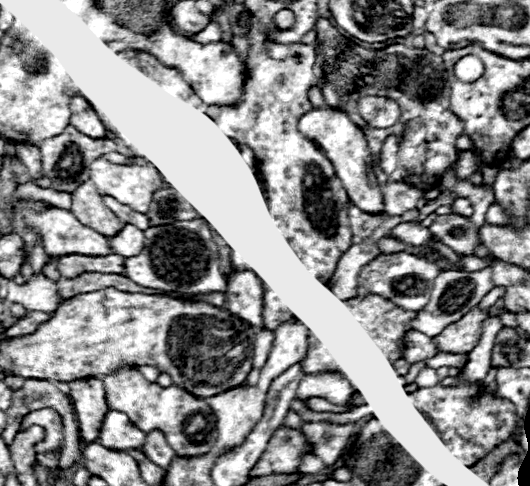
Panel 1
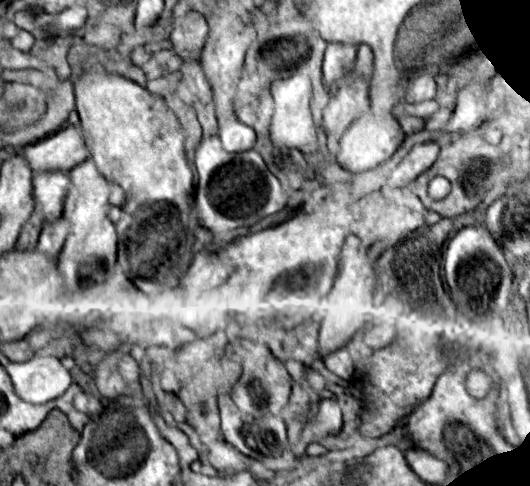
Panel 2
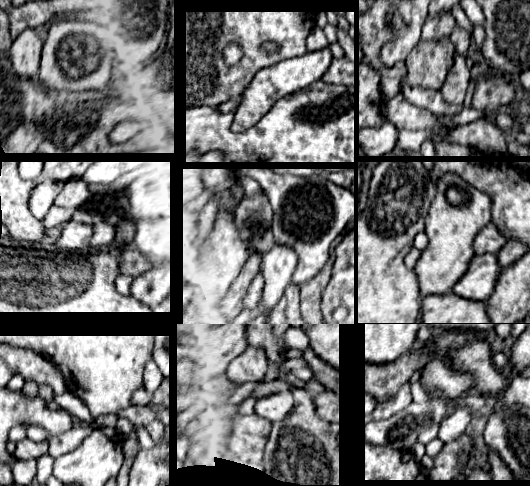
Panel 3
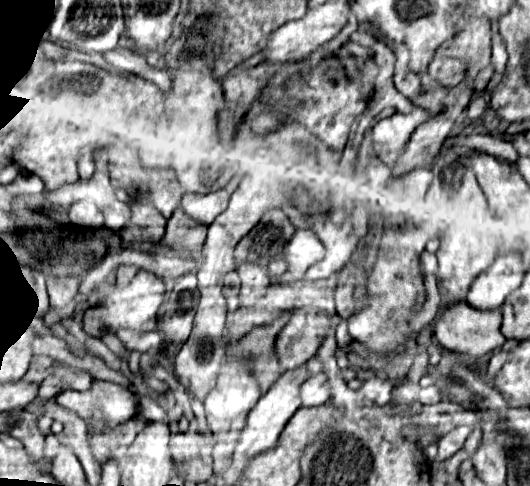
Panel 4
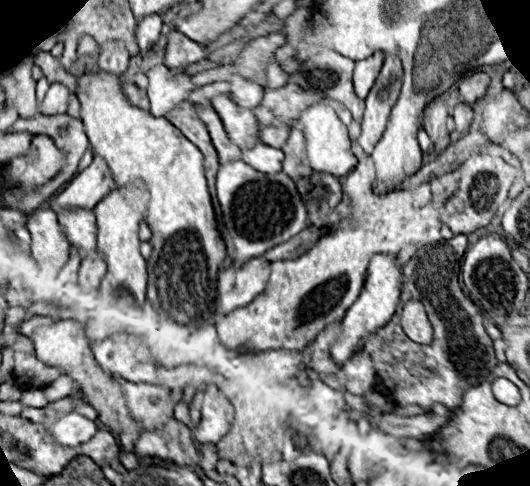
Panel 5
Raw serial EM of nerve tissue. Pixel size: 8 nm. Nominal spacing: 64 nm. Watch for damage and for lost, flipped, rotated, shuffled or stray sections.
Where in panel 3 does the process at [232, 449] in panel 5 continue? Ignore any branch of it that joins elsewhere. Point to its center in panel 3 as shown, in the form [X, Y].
[428, 63]

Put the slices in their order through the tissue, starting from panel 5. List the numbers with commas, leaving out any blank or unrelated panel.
5, 1, 2, 3, 4

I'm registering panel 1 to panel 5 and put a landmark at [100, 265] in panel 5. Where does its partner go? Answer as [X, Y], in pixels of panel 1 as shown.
[154, 434]

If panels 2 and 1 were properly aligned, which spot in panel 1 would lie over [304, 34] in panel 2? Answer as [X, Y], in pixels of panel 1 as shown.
[56, 143]

